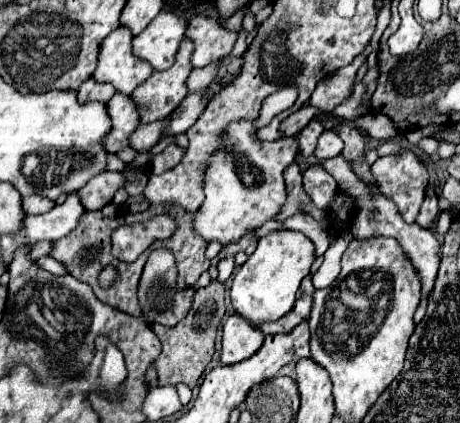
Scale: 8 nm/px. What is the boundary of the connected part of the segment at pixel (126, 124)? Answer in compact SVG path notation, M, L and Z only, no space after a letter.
M114 93L114 97L106 103L106 111L110 113L112 127L110 133L106 135L106 141L102 141L102 145L106 145L108 153L118 153L120 149L128 147L128 137L140 123L138 109L130 97Z

